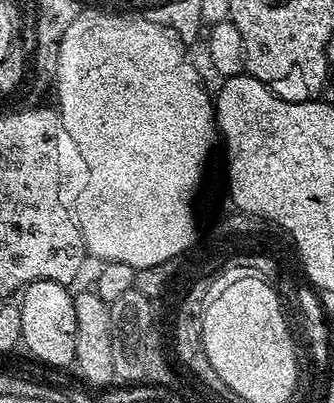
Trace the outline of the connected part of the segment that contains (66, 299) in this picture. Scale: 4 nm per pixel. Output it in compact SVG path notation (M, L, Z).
M36 281L21 292L20 325L23 348L27 347L36 358L50 367L70 367L76 357L76 309L74 295L56 281Z

